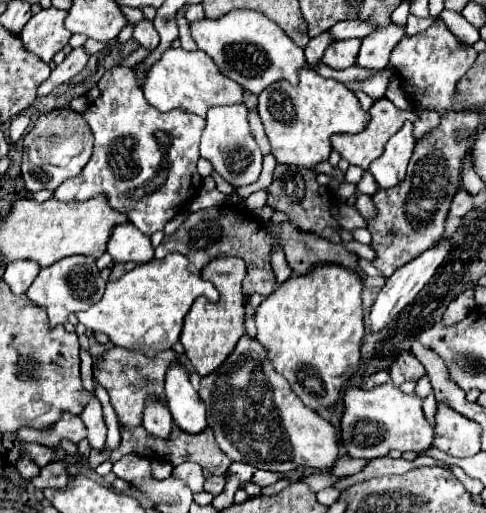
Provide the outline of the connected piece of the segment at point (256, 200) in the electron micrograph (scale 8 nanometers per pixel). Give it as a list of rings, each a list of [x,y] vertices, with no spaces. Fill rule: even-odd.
[[[259,190],[259,192],[251,194],[251,196],[247,196],[245,204],[247,204],[249,210],[257,210],[257,208],[265,206],[267,204],[267,190]]]

